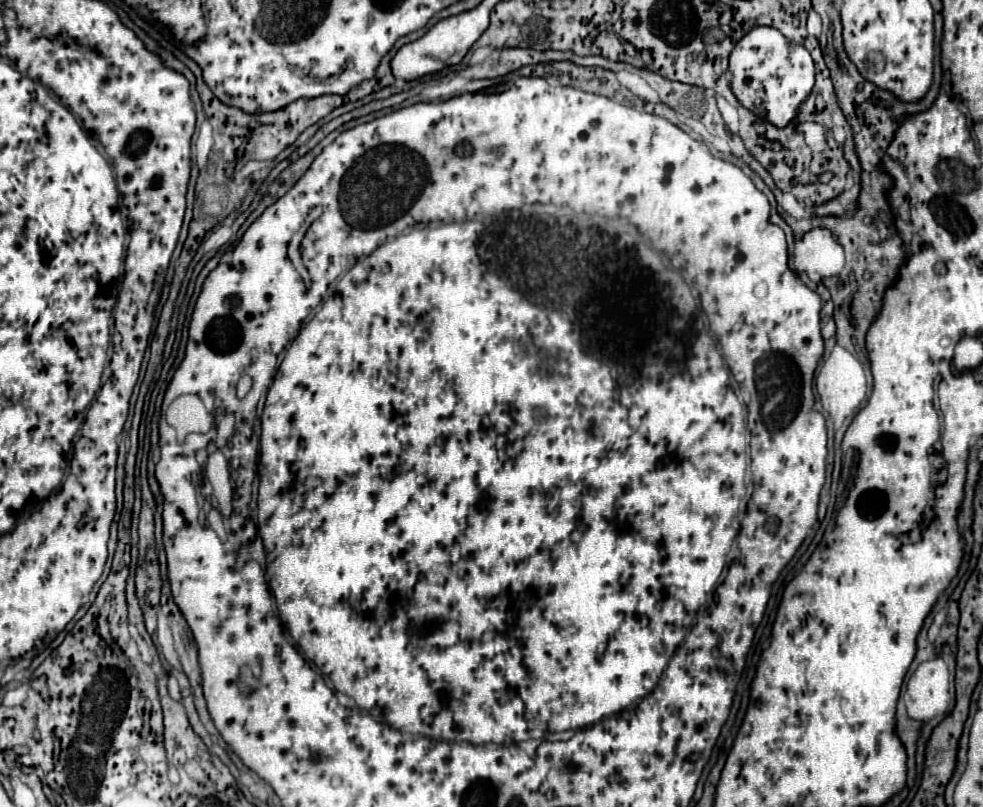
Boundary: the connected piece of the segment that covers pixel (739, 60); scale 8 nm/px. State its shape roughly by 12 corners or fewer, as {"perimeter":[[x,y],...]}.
{"perimeter":[[769,26],[729,56],[747,110],[787,126],[815,82],[811,54]]}

